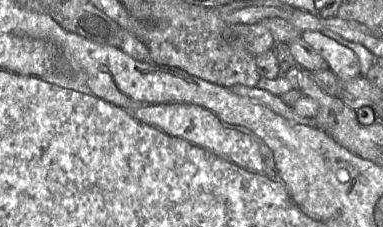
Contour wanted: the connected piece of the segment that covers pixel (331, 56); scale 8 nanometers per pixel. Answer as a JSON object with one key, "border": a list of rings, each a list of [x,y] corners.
{"border":[[[306,30],[302,37],[326,60],[329,68],[340,80],[350,80],[361,75],[359,59],[350,48],[320,31]]]}

